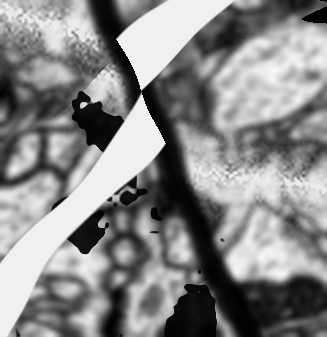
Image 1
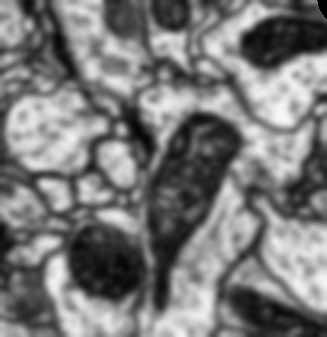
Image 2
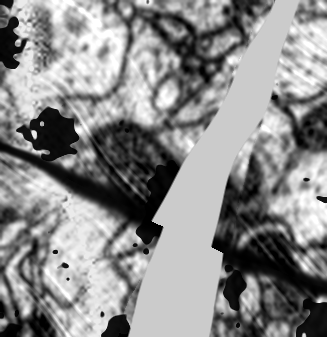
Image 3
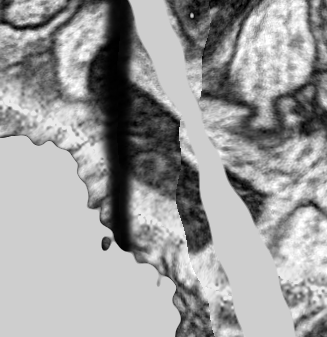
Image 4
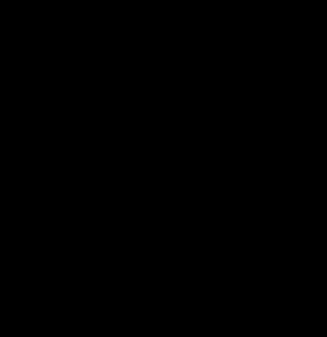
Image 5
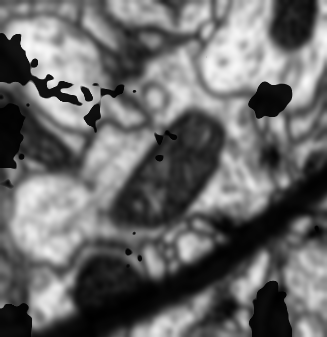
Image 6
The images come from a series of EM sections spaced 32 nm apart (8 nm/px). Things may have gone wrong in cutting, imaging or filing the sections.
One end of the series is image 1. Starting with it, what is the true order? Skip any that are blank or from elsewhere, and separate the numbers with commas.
1, 4, 2, 6, 3

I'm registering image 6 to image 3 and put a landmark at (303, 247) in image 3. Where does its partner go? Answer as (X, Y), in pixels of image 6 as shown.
(58, 269)

